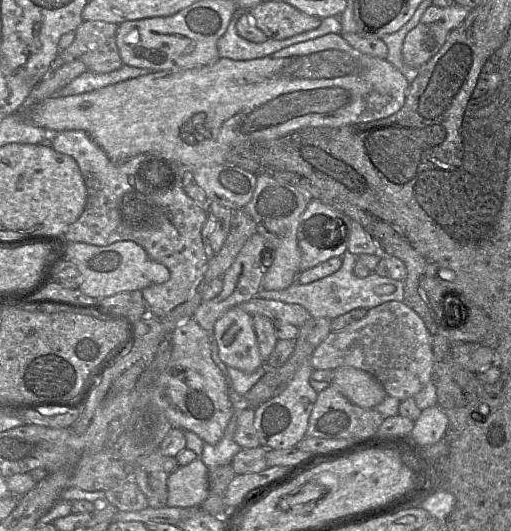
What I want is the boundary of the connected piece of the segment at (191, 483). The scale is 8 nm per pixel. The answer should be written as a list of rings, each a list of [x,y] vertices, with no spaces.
[[[199,459],[171,473],[167,479],[167,507],[198,507],[208,497],[209,469]]]

